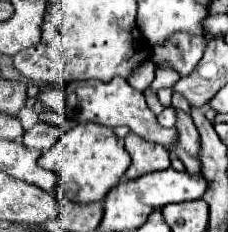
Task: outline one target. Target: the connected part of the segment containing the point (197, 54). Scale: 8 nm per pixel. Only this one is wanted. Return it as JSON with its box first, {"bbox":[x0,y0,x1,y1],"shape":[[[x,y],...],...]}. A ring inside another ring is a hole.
{"bbox":[152,34,206,78],"shape":[[[178,34],[178,38],[174,38],[174,46],[154,46],[152,60],[154,62],[168,60],[172,68],[182,78],[186,78],[198,66],[204,54],[204,46],[206,46],[206,38],[182,38],[182,34]]]}

